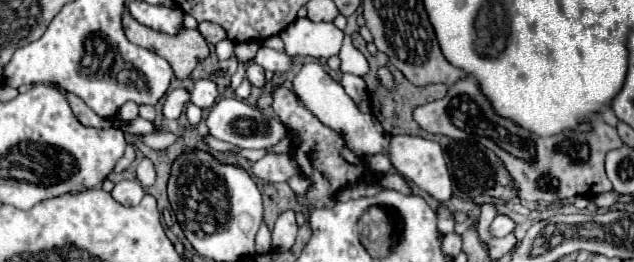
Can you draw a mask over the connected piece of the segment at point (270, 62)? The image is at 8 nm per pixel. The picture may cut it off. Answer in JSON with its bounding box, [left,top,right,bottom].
[245,46,291,72]

